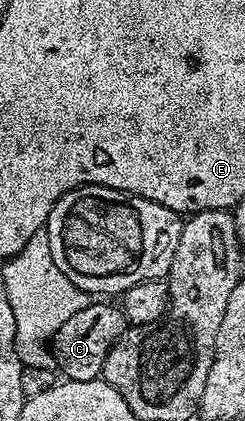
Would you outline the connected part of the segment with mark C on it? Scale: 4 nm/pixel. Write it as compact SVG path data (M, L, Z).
M92 302L85 310L77 310L69 322L64 322L61 330L51 339L51 355L55 358L55 368L66 379L77 382L89 382L100 379L105 358L109 350L119 341L119 335L125 327L122 307L115 308L111 302Z

